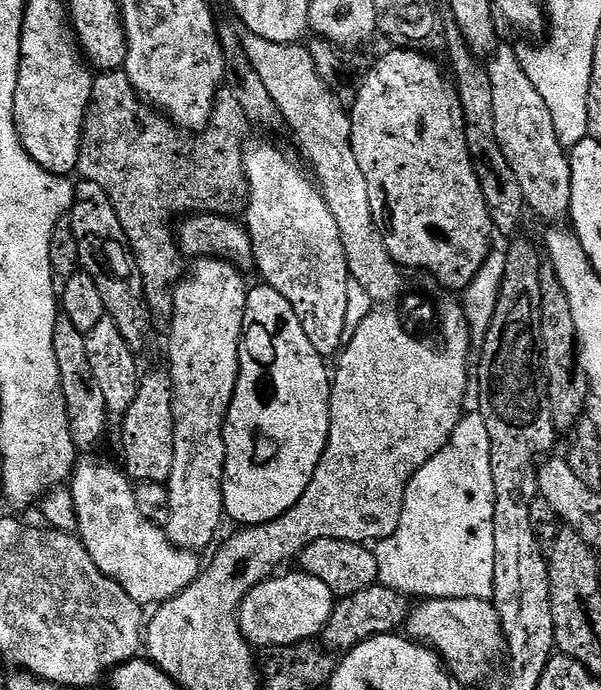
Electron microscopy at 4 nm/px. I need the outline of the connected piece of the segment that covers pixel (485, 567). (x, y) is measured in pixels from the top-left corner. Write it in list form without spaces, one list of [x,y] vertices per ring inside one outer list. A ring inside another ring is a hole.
[[[465,415],[448,445],[412,475],[396,532],[375,545],[379,583],[409,598],[488,600],[494,590],[495,513],[494,445],[484,417]]]

